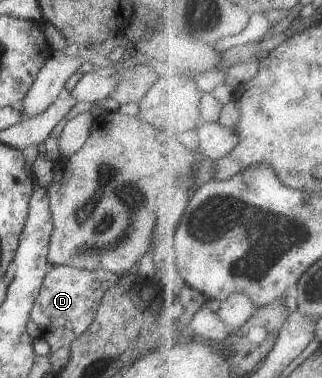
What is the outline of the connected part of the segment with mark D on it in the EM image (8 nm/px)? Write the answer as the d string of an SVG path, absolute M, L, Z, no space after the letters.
M55 265L43 279L42 288L30 312L33 322L40 327L40 338L47 341L51 352L69 347L78 339L95 320L97 308L101 306L101 298L120 276L99 269L90 271L65 265Z

